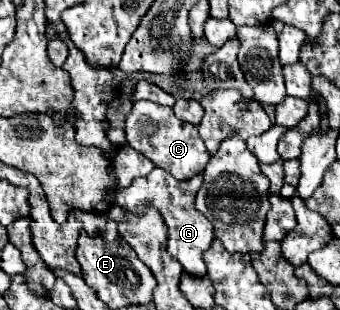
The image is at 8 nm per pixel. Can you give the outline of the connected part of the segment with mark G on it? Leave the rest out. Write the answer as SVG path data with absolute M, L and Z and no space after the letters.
M154 168L148 176L138 178L130 186L116 190L116 204L122 206L124 210L134 212L134 216L142 216L142 208L158 208L158 212L162 212L164 224L168 228L166 250L170 252L174 260L178 260L184 266L184 270L190 276L198 276L198 278L206 276L206 264L204 264L202 254L206 252L206 248L210 248L214 240L212 224L208 222L204 214L200 214L194 208L194 198L196 198L200 184L202 184L202 174L186 182L178 182L174 176L166 176L162 168Z

